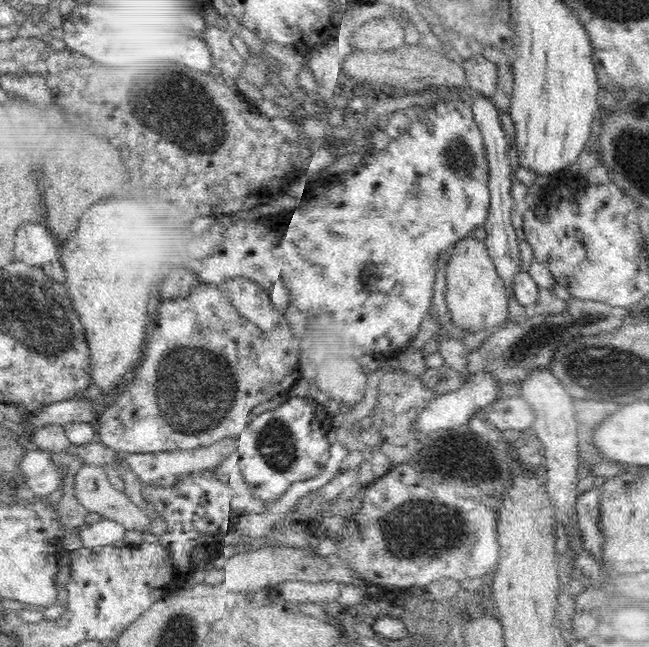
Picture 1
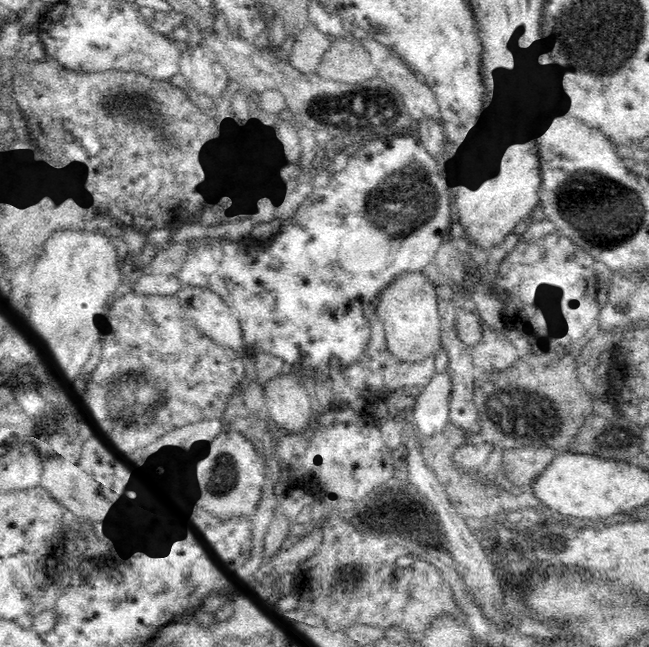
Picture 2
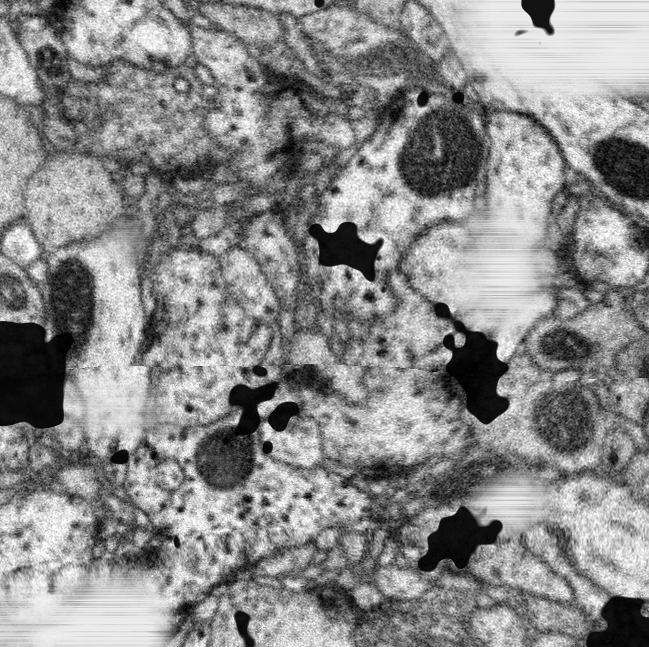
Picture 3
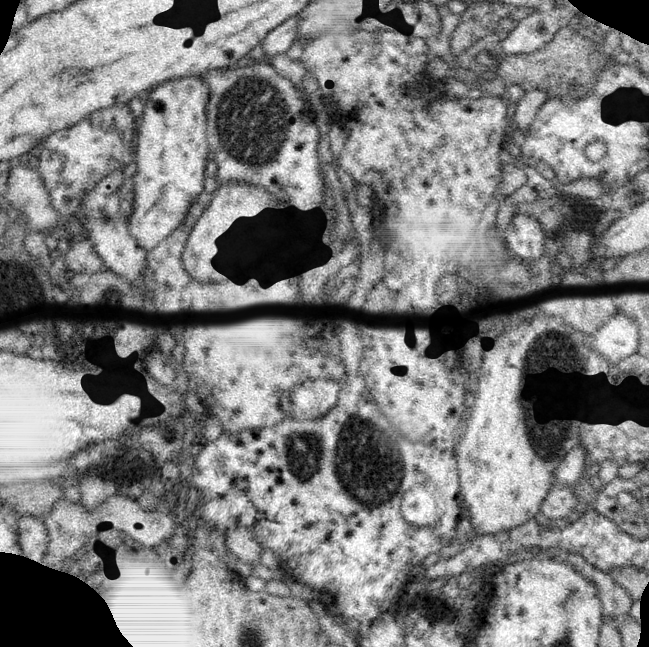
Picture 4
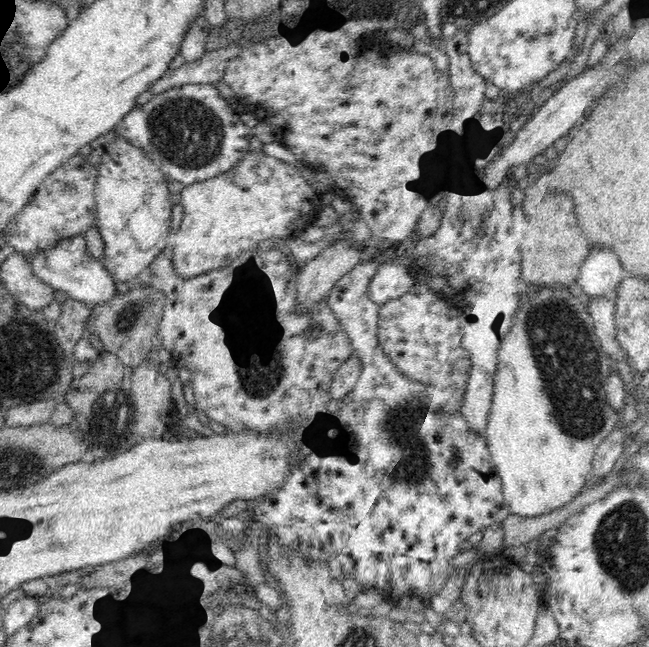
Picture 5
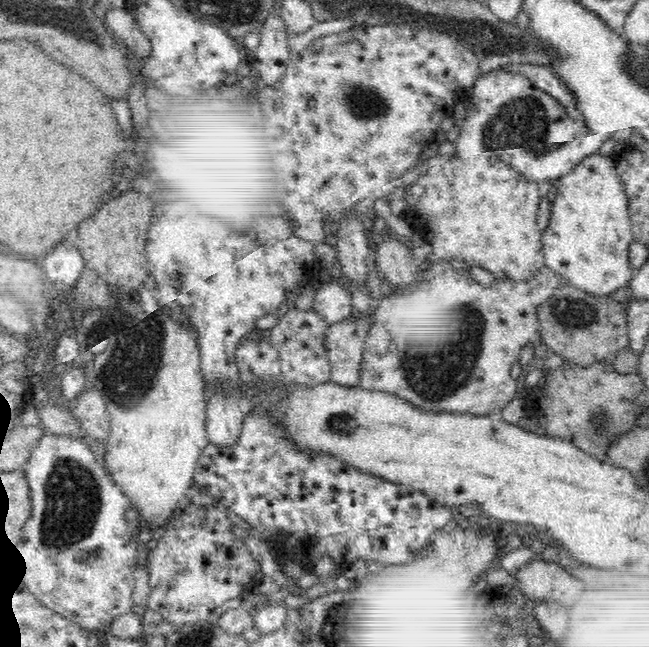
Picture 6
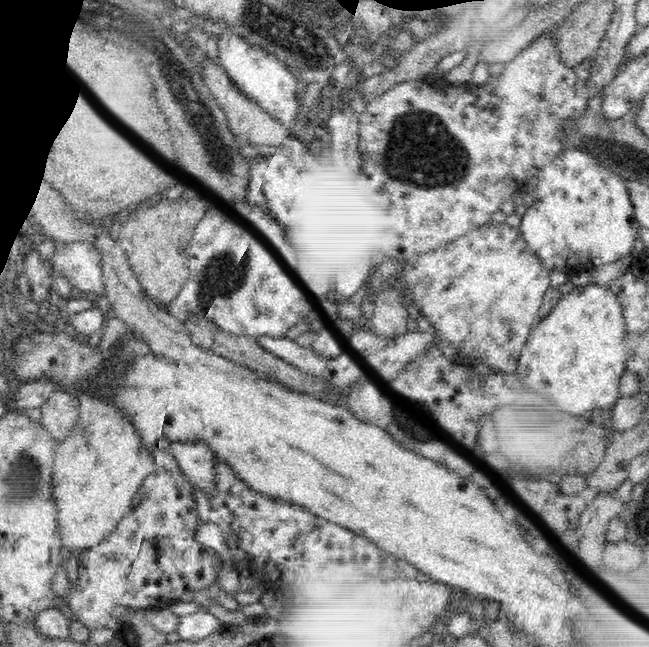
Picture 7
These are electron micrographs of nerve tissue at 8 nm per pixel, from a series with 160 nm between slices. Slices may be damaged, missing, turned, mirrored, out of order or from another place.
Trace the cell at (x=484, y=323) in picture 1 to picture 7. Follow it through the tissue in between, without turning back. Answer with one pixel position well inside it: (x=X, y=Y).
(x=485, y=293)

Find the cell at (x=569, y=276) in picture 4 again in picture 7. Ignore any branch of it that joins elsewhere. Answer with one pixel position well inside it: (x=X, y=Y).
(x=157, y=239)

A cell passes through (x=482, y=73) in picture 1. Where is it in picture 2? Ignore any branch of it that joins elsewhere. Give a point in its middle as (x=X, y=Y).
(x=422, y=102)

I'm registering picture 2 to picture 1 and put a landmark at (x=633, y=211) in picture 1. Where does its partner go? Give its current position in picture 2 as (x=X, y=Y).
(x=581, y=253)

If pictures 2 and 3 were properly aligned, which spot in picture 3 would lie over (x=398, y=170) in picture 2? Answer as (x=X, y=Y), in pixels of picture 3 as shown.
(x=426, y=128)

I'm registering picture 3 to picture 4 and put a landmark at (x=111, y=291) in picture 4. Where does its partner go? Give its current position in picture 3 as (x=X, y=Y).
(x=549, y=329)

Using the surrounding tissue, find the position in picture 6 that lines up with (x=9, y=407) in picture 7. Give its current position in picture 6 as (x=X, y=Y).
(x=46, y=425)

